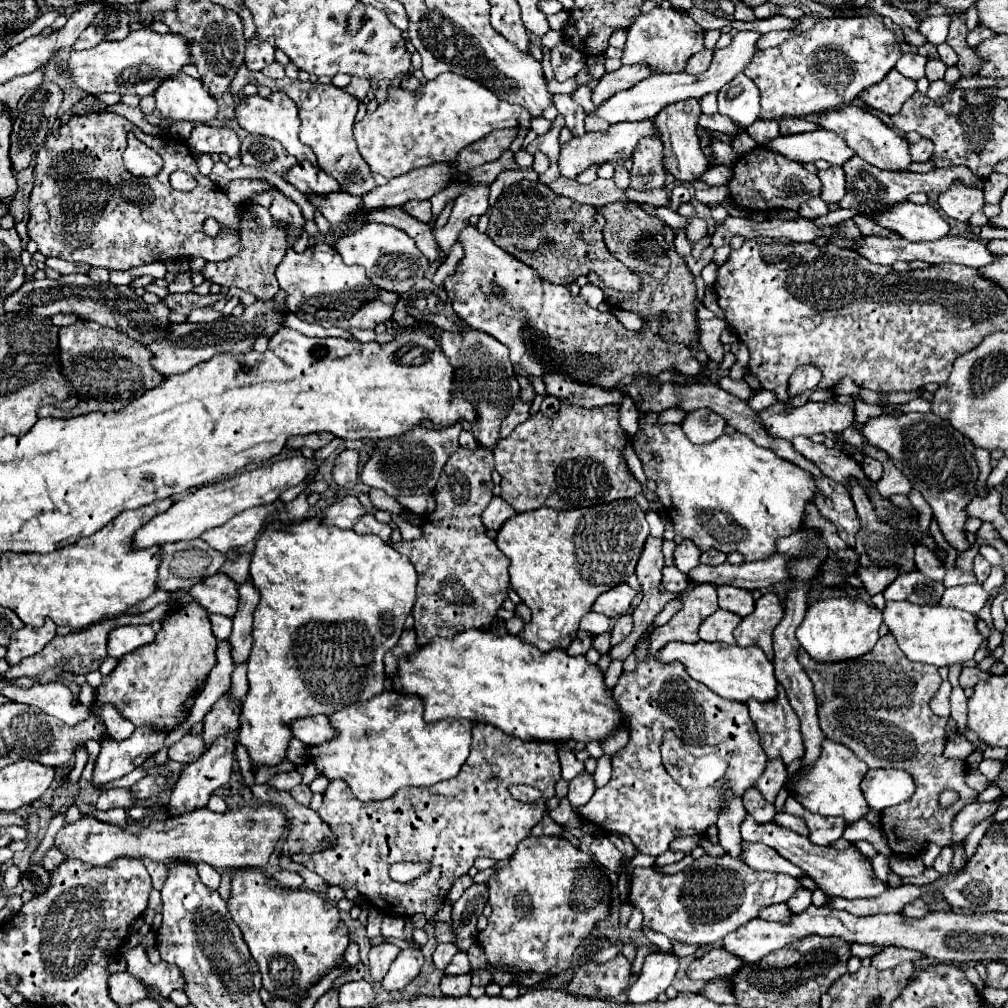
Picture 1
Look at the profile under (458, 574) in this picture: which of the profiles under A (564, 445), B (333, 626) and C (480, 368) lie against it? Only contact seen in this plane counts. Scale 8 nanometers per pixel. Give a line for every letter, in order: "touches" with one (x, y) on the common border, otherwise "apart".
A: touches (493, 459)
B: touches (415, 571)
C: touches (485, 446)

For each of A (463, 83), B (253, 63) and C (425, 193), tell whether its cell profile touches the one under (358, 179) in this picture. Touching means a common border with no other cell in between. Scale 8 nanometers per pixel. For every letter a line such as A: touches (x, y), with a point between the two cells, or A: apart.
A: touches (357, 148)
B: touches (251, 70)
C: touches (368, 191)

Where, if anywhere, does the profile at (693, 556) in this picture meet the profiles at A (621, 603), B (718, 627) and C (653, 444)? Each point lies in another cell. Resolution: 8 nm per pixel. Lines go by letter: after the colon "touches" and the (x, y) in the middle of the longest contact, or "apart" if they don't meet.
A: apart
B: apart
C: touches (694, 542)

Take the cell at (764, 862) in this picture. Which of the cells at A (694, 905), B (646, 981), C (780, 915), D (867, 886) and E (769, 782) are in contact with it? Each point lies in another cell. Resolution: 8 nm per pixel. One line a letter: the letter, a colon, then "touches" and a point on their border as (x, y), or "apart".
A: touches (768, 871)
B: apart
C: apart
D: touches (778, 853)
E: apart

